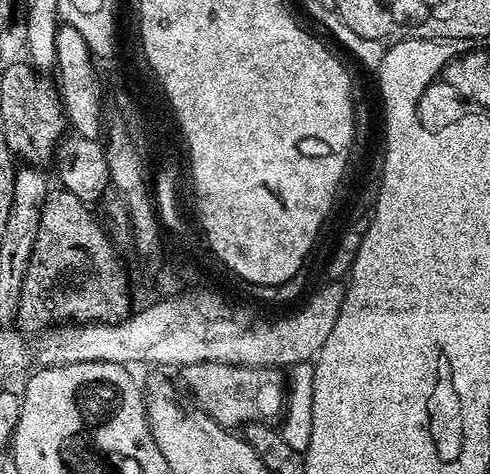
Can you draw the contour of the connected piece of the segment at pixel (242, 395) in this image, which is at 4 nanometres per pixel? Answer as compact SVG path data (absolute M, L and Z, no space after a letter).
M207 361L182 367L179 374L197 398L194 399L196 406L223 427L237 429L247 423L272 424L282 418L287 402L287 379L278 368Z

